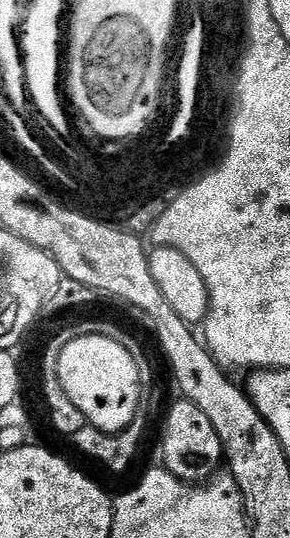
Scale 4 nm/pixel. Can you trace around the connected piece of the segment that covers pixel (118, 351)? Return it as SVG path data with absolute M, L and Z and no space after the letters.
M98 334L72 339L60 351L58 374L68 399L72 399L72 403L76 403L80 411L84 411L86 420L91 426L105 433L120 433L138 416L141 379L133 356L121 341Z

